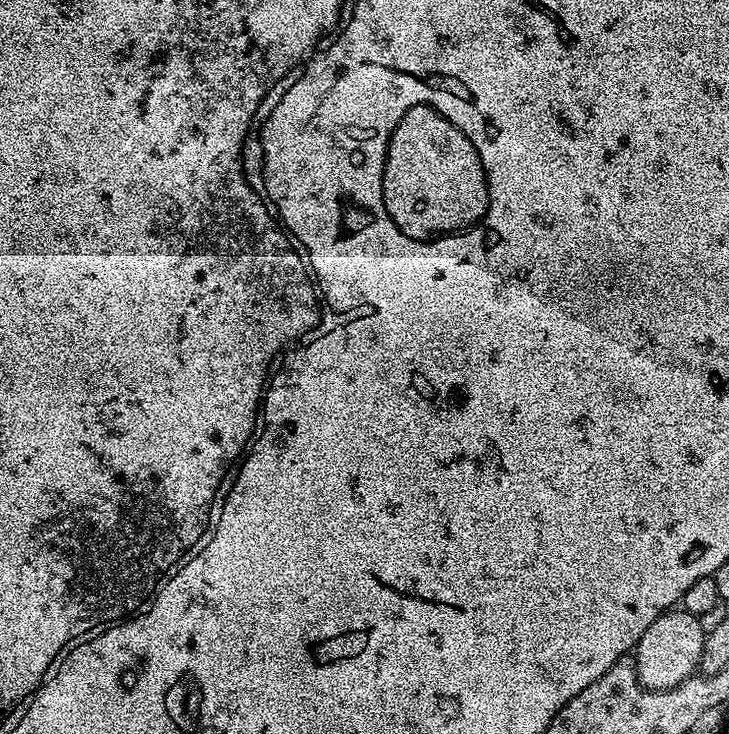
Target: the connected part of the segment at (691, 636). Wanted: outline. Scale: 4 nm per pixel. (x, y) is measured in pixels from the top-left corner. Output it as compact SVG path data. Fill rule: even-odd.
M669 610L654 621L646 634L642 634L634 649L634 663L640 683L645 688L673 688L697 671L706 635L705 625L700 624L703 623L689 612Z

